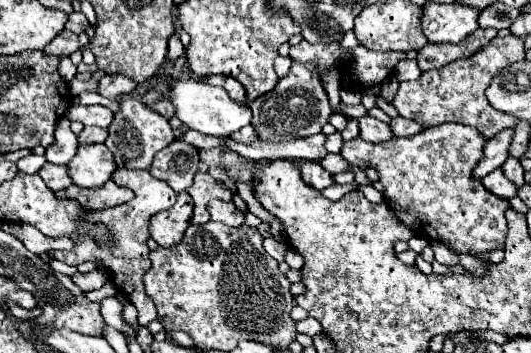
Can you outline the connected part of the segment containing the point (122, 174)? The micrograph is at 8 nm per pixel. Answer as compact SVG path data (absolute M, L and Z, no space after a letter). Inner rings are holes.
M117 169L111 177L117 185L121 187L127 187L135 193L133 201L129 203L123 203L119 207L113 207L113 209L103 209L97 211L91 211L85 213L83 221L85 223L91 223L91 225L97 225L97 223L103 223L107 227L107 231L111 233L111 241L113 241L113 247L109 249L103 249L97 245L97 241L93 237L85 237L85 235L69 235L75 243L75 247L71 251L49 251L47 255L51 259L57 259L57 261L63 261L67 265L79 265L79 263L85 263L85 261L91 261L91 263L101 263L109 275L109 279L113 281L113 285L125 293L129 297L129 301L137 307L139 311L139 323L143 327L147 327L153 319L157 319L157 309L155 309L155 303L149 299L149 295L145 293L145 285L143 285L143 275L149 271L151 267L151 261L149 261L149 247L147 247L147 239L149 239L149 233L147 233L147 227L149 227L149 219L157 213L157 211L163 211L163 209L169 209L173 207L173 201L177 197L177 193L165 185L163 181L155 179L149 171L133 171L133 169Z

